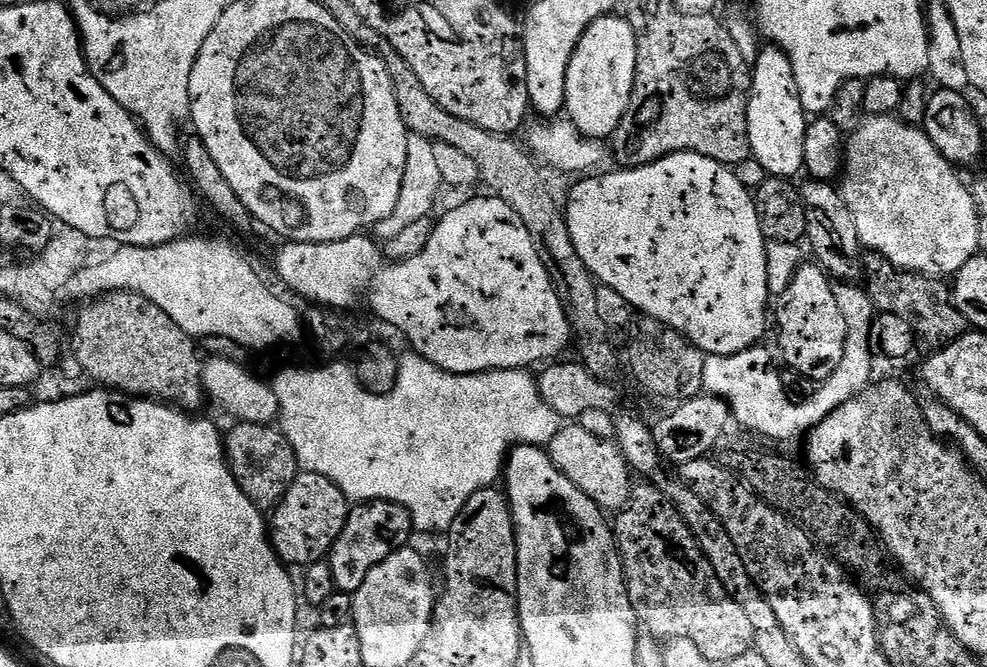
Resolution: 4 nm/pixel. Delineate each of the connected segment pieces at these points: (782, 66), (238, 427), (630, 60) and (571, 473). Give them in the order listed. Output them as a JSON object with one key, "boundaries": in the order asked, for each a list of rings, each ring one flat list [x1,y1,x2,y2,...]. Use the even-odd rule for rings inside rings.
{"boundaries":[[[775,46,761,47,754,61,752,91,748,93,748,137,751,159,762,162,769,177,795,178,805,171,804,135,810,123,798,94,798,82,788,55]],[[239,422,231,426,233,428,226,432,223,441,224,459,228,462,232,477,238,482,242,494,246,494,246,498,250,498,256,508,275,508,298,475,296,456,290,442,276,426]],[[620,14,599,16,582,34,570,58,570,66,566,74,566,94,564,95,567,119,571,120,573,126,590,140,604,142,607,141,607,136,615,137,620,123,624,120,626,110,630,106,635,77,636,35,630,22]],[[577,423,563,425,558,434,551,439,546,446,546,451,554,466,563,472,566,478,570,480,578,489,582,490,587,497,591,498,599,507,606,512,621,511,631,499,631,493,634,487,632,471,621,455,619,447,613,441,595,438,592,434,587,433]]]}

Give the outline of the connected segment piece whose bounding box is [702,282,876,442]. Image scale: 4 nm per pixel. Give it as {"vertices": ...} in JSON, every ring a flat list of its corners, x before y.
{"vertices":[[840,282,834,286,835,298,838,305,838,310,842,313,842,319,846,325,846,343,842,354,841,365,827,380,817,387,815,394,808,400,794,401,789,399,788,392,781,382,778,368,772,366,772,358,769,352,764,349,764,346,755,348,747,348,745,351,740,351,736,356,720,356,710,355,704,357,703,362,703,388,707,395,718,397,719,400,726,401,728,408,733,414,733,421,742,427,752,430,754,433,770,438,776,442,794,442,800,441,809,434,812,429,827,418,830,413,838,407,845,405,850,398,854,398,862,390,868,388,868,385,873,381,872,370,874,364,874,345,872,339,872,323,876,317,876,311,873,306,872,299,869,298,867,291,859,285,850,282]]}

